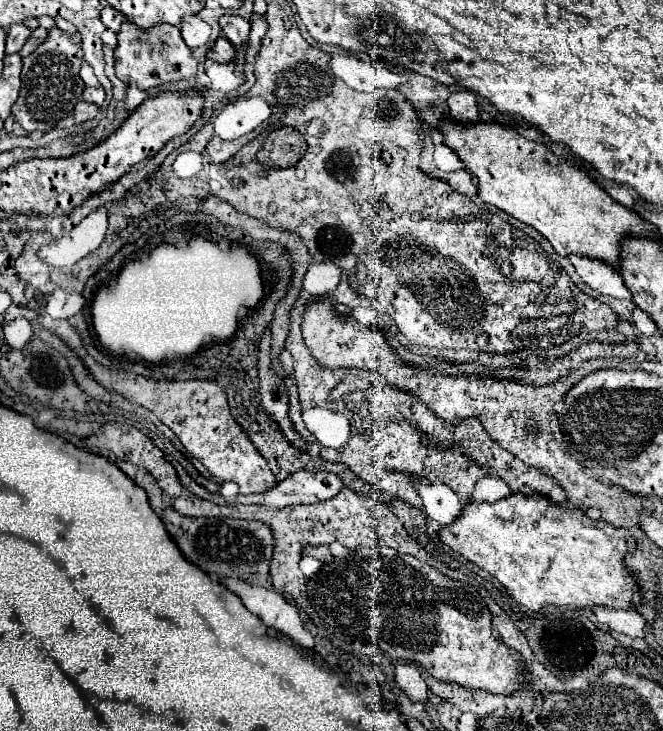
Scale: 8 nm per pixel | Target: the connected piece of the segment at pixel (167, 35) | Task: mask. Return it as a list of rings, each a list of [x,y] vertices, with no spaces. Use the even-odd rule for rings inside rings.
[[[128,20],[118,32],[118,46],[114,50],[114,58],[116,58],[114,66],[116,76],[126,84],[136,84],[140,90],[150,90],[166,82],[192,78],[196,74],[196,64],[198,64],[190,48],[182,40],[180,28],[170,24],[158,24],[148,30],[142,30]]]

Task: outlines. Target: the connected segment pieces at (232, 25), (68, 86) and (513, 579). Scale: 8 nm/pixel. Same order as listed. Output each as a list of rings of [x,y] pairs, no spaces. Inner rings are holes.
[[[220,16],[220,28],[224,38],[234,46],[240,46],[242,42],[246,42],[250,34],[250,22],[240,16]]]
[[[60,28],[50,30],[44,44],[40,44],[30,56],[26,56],[22,66],[22,88],[16,104],[12,106],[14,120],[26,130],[26,134],[32,134],[34,130],[48,132],[56,128],[56,124],[70,116],[74,106],[78,104],[84,82],[78,76],[80,72],[80,36],[78,34],[66,34]]]
[[[512,494],[498,502],[468,502],[460,516],[438,530],[438,538],[466,560],[490,572],[512,598],[530,610],[546,606],[640,606],[636,578],[624,566],[624,554],[636,548],[630,530],[588,520],[582,510],[560,510],[544,496]]]

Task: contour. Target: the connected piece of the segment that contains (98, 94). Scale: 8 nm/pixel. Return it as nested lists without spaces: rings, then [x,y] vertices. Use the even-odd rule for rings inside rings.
[[[96,86],[96,88],[86,88],[86,90],[84,90],[84,100],[100,106],[100,104],[104,102],[104,88],[102,88],[102,86]]]

